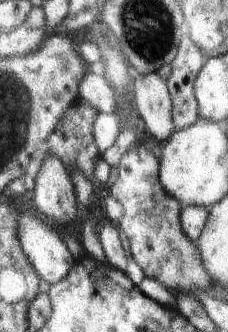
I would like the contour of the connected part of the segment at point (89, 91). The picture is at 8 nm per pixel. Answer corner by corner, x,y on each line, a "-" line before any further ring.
100,61
88,66
87,71
79,78
78,94
98,113
114,114
117,110
114,91
103,75

